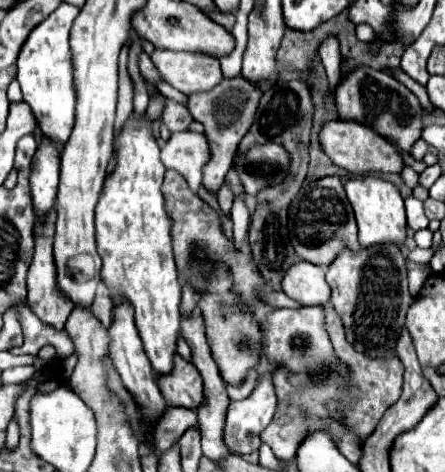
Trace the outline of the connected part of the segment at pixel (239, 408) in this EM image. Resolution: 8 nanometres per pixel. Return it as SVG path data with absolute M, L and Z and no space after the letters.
M265 374L253 394L229 404L225 420L225 444L231 454L251 454L261 446L261 432L275 414L275 390L271 374Z

